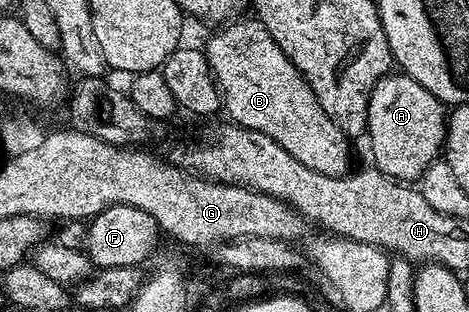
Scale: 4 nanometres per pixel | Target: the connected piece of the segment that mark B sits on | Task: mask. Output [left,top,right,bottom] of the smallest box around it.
[203,17,350,177]

